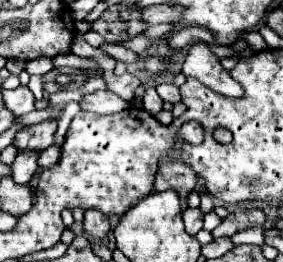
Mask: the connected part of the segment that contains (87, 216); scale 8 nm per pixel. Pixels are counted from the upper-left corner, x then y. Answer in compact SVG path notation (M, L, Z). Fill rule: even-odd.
M88 209L88 211L84 211L84 231L88 237L102 239L110 231L110 221L104 213L100 213L96 209Z

